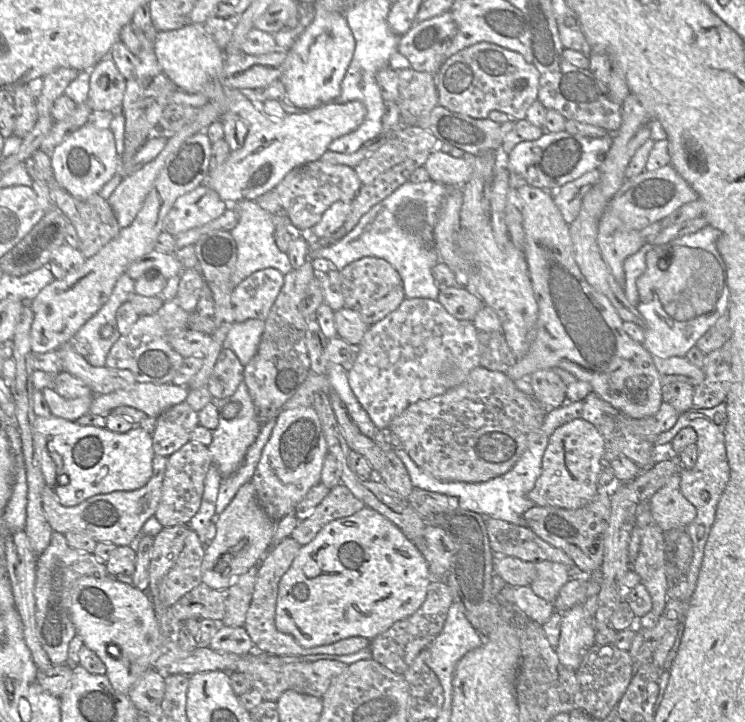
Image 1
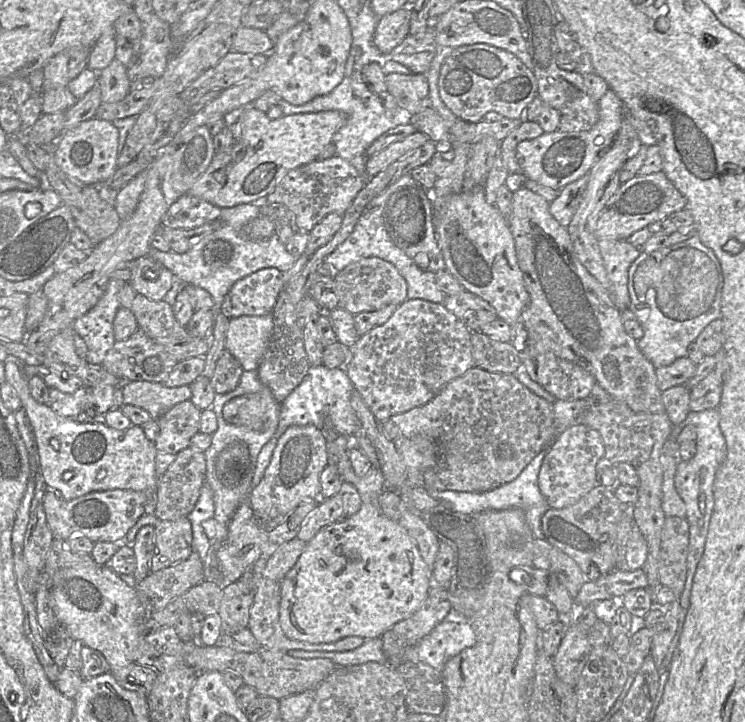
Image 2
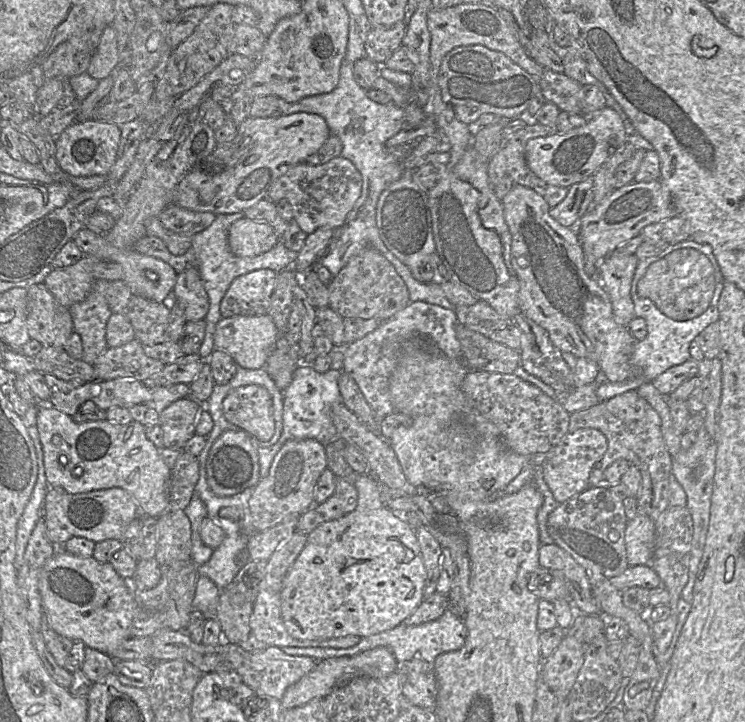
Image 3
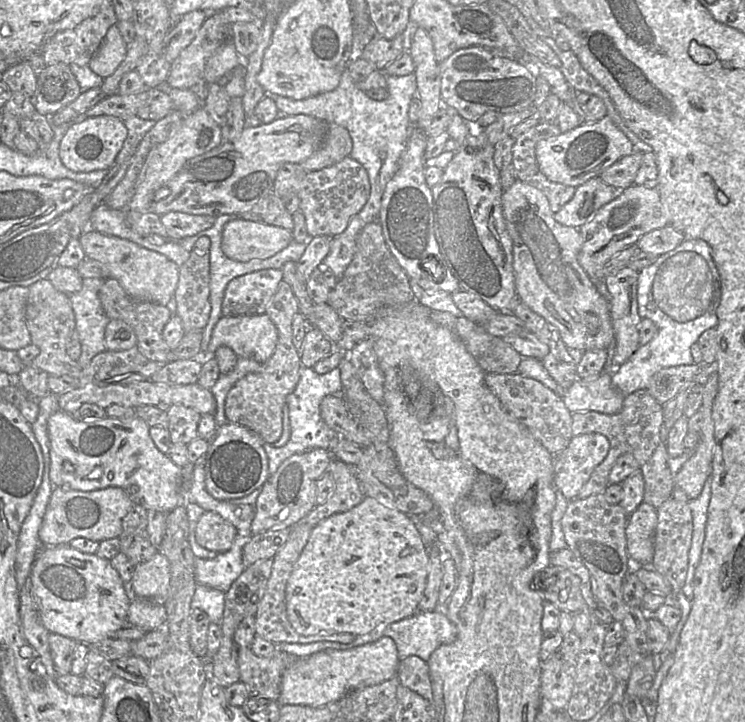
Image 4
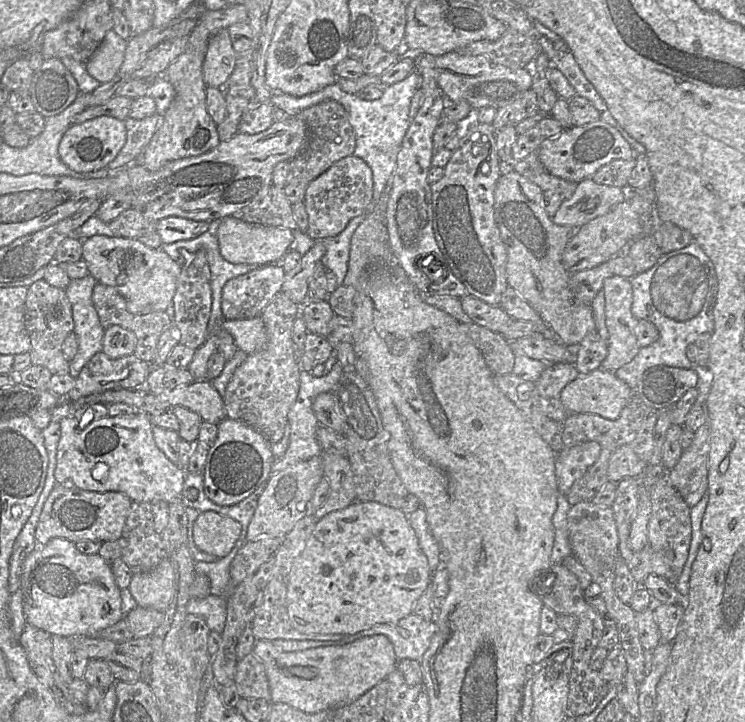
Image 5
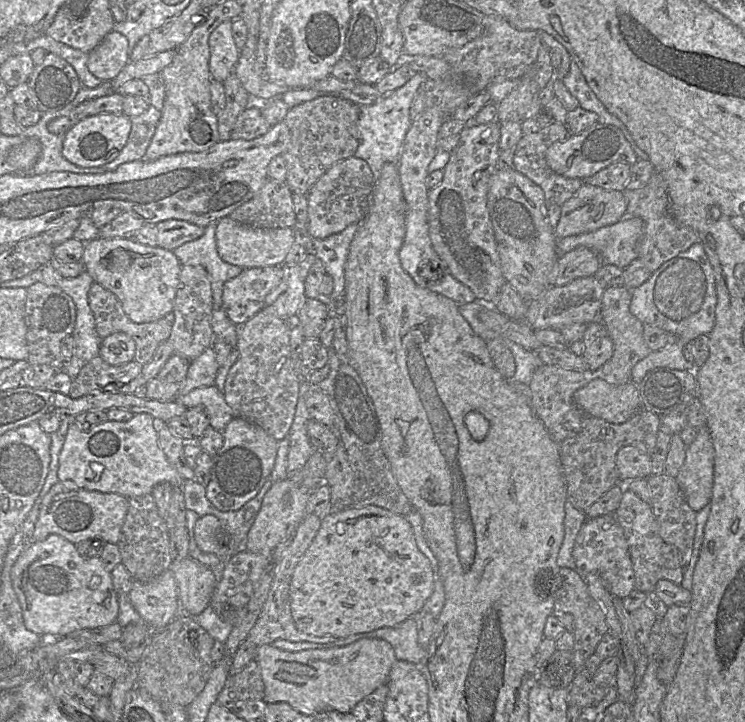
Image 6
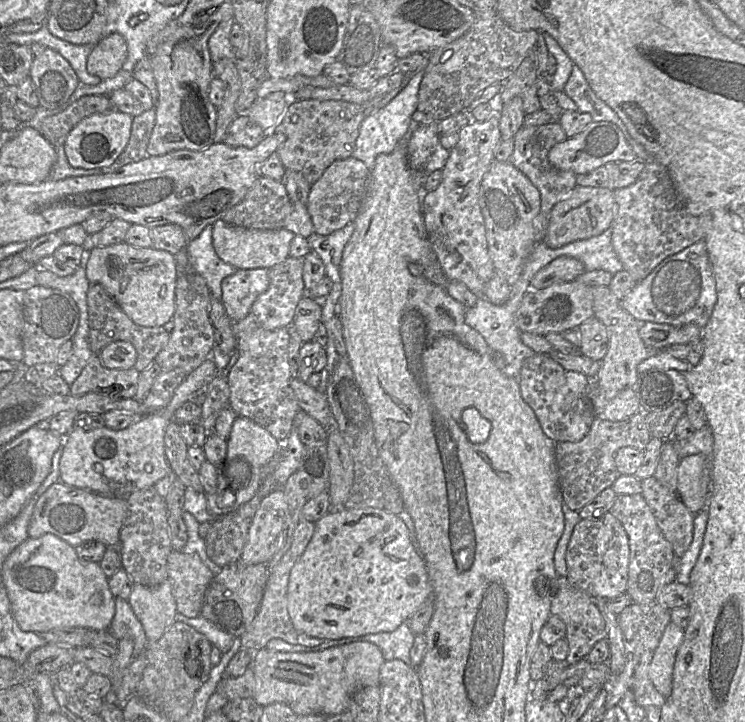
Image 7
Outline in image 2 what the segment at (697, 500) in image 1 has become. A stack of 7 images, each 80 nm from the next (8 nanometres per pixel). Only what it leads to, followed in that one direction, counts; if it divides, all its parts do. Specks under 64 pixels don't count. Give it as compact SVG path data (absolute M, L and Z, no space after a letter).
M715 408L700 412L690 411L683 422L673 427L670 437L675 439L687 425L693 425L696 429L696 454L690 460L681 460L678 463L675 475L675 487L686 504L686 518L689 522L687 577L684 590L679 598L682 609L688 609L690 606L694 575L704 554L710 520L714 509L714 480L716 472L727 455L727 446L725 437L720 428L720 414L718 409Z

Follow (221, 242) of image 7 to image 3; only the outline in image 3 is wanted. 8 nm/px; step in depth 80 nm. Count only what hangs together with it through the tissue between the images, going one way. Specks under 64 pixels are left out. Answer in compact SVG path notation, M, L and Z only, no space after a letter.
M248 218L235 221L228 231L230 251L238 257L254 257L268 252L279 240L270 224Z

